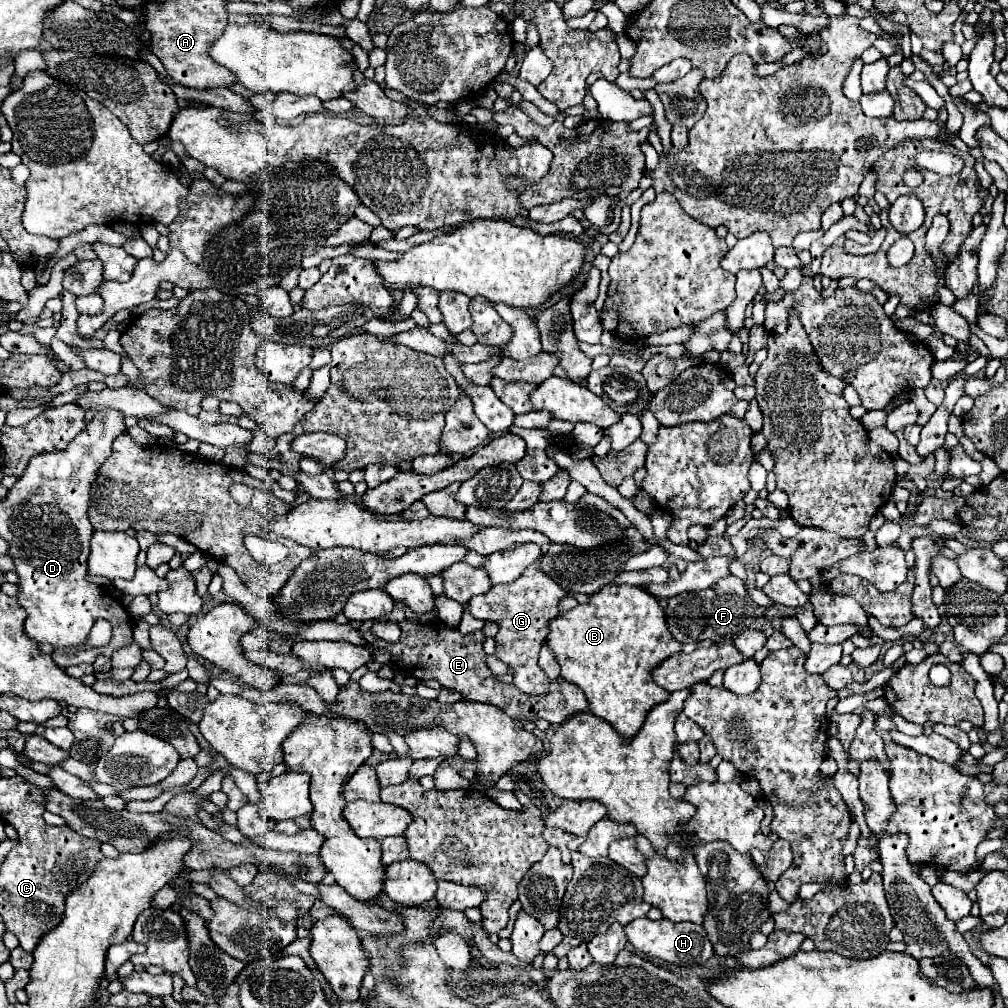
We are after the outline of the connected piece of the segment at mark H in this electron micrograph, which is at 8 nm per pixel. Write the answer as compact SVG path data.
M637 918L625 926L625 934L639 954L653 956L671 964L703 964L713 956L713 944L709 942L703 924L671 922L667 918L661 918L661 920Z

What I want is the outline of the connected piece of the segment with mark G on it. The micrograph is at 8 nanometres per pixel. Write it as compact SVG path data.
M531 564L517 580L509 584L491 586L489 592L473 596L469 602L469 612L475 618L491 620L499 624L499 634L495 636L497 642L497 658L509 664L513 672L513 684L527 694L545 694L549 686L549 678L537 666L541 644L547 636L547 620L555 618L557 604L567 592L559 588L547 574L543 574L535 564Z

